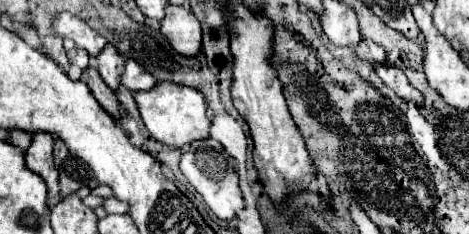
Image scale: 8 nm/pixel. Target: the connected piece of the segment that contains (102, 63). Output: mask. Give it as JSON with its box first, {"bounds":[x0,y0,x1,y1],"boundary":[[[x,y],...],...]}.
{"bounds":[95,43,125,89],"boundary":[[[107,43],[103,47],[103,51],[95,57],[95,63],[97,63],[97,71],[101,73],[103,81],[111,89],[117,89],[119,87],[119,73],[123,71],[123,65],[125,65],[125,59],[117,53],[117,49],[111,43]]]}

